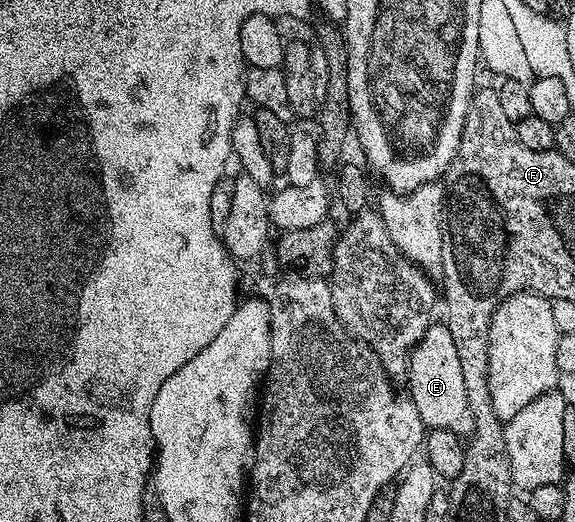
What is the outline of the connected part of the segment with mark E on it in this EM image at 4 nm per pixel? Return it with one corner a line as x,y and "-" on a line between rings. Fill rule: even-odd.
431,325
412,348
405,379
411,382
409,398
413,405
417,405
417,413
421,413
424,428
449,429
449,433
454,435
470,436
475,428
475,418
469,409
469,393
465,393
457,345
453,345
453,337
446,325

